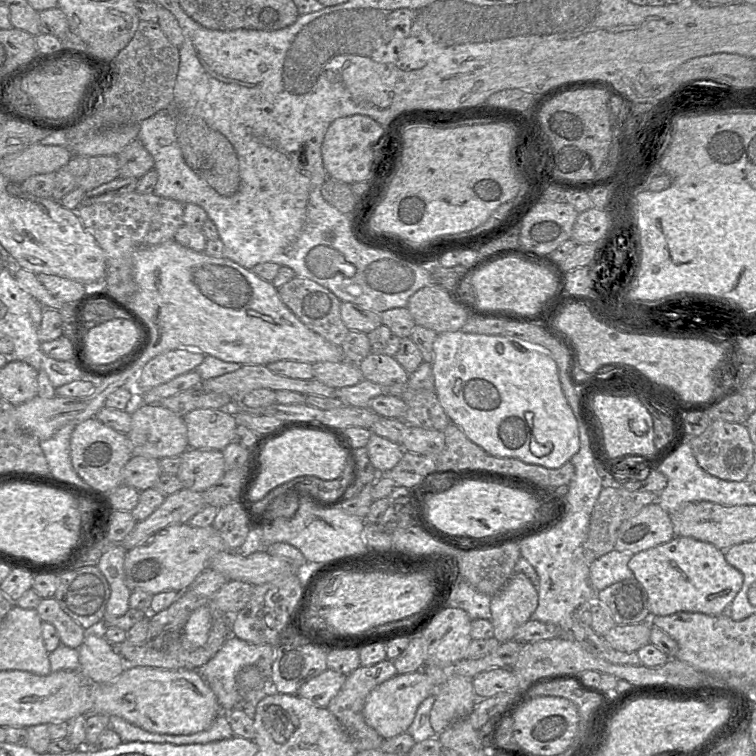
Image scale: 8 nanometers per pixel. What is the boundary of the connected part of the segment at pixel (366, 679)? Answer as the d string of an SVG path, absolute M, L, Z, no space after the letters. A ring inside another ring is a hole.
M385 659L371 666L359 666L347 675L339 692L331 699L327 709L339 720L347 731L357 751L379 749L384 738L370 727L363 716L363 708L369 693L384 681L397 674L393 660Z

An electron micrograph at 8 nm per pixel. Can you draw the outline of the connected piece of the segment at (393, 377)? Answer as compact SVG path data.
M370 353L358 365L364 379L380 385L405 384L409 379L394 356Z

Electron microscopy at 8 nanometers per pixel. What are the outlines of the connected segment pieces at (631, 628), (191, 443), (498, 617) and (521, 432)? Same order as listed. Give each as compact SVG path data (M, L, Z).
M650 621L631 625L616 625L603 638L612 648L622 652L637 652L650 643Z
M195 409L183 420L187 428L188 448L223 449L235 440L237 417L227 409Z
M514 573L503 588L491 598L491 623L494 638L503 643L512 640L516 629L531 619L538 606L538 590L523 573Z
M463 332L438 333L433 344L435 391L450 421L486 452L556 469L571 460L580 447L577 419L561 389L556 362L520 339Z

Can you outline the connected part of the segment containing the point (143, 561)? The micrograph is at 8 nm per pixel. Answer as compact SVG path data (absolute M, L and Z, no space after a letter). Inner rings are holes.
M189 523L170 525L127 551L124 560L125 583L130 590L141 589L152 595L165 591L182 593L209 567L210 559L222 550L226 550L225 543L212 525L202 528Z

